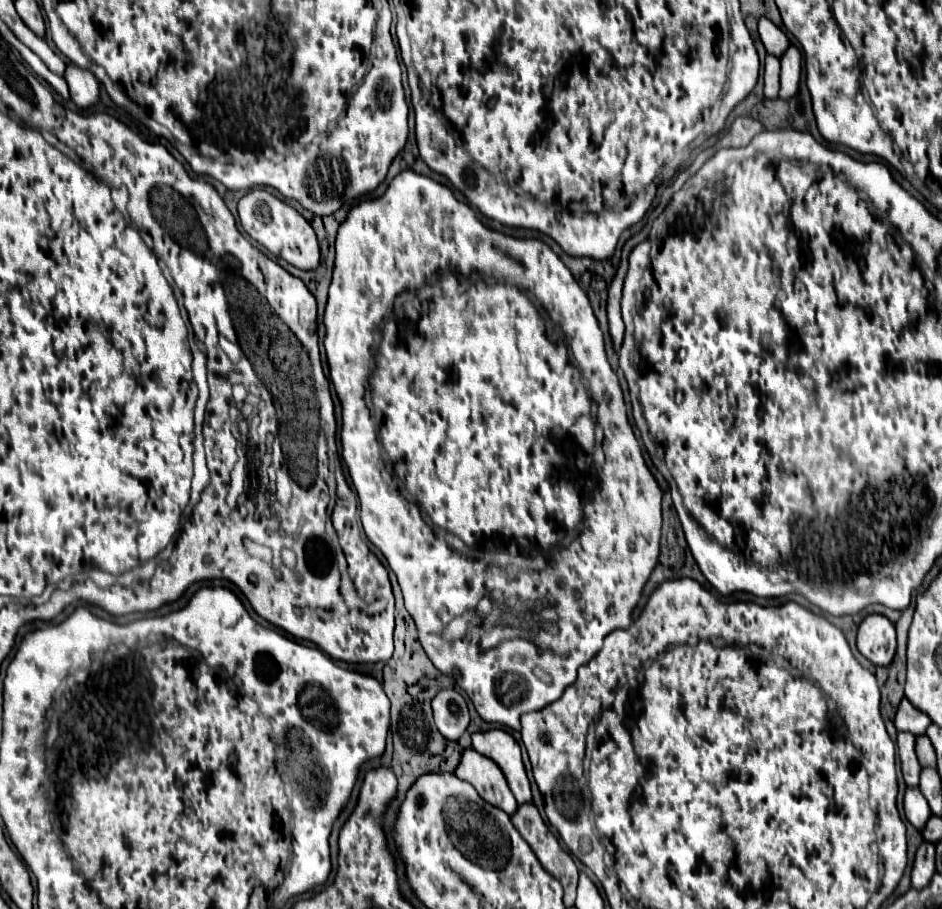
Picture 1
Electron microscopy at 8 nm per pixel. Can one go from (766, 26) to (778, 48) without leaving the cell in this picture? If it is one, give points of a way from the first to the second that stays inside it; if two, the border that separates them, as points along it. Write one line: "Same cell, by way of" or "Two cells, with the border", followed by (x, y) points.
Same cell, by way of (772, 37)

